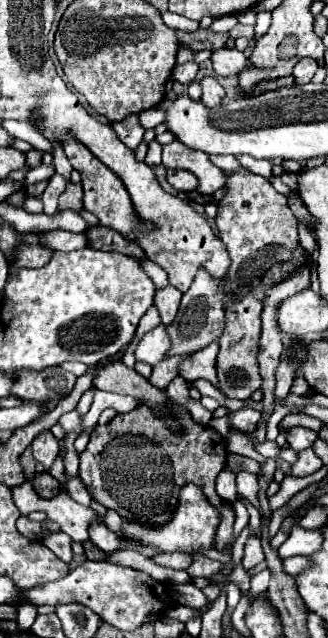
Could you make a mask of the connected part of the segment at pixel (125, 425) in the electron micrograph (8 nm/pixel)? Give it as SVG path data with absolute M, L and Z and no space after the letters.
M167 401L167 407L171 407L173 415L181 423L181 433L173 433L163 419L159 419L153 409L147 405L137 405L131 413L119 413L115 419L111 419L107 425L97 425L97 429L91 433L91 441L87 449L81 453L81 467L79 477L85 483L91 497L101 503L105 509L113 509L121 515L125 521L139 521L149 525L165 525L169 517L173 517L173 509L179 501L179 491L183 485L193 483L205 491L205 497L211 501L211 505L217 505L221 509L221 525L217 527L217 551L223 551L233 545L233 521L235 513L231 507L223 503L223 499L215 493L215 477L221 469L227 465L227 441L215 429L209 429L207 425L199 425L191 419L189 411L173 401Z

